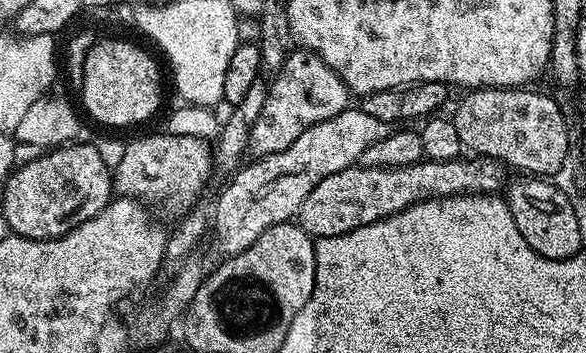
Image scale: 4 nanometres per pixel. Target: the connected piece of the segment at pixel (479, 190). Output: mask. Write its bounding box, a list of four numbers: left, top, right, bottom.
[295,157,507,240]

